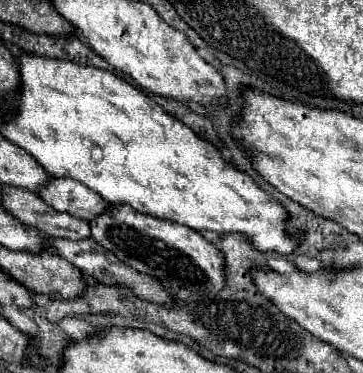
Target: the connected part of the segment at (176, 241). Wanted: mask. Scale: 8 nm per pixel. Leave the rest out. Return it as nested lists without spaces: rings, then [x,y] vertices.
[[[110,205],[108,211],[96,215],[92,219],[92,239],[128,267],[190,291],[220,291],[226,283],[222,253],[198,231],[138,213],[130,205]]]

